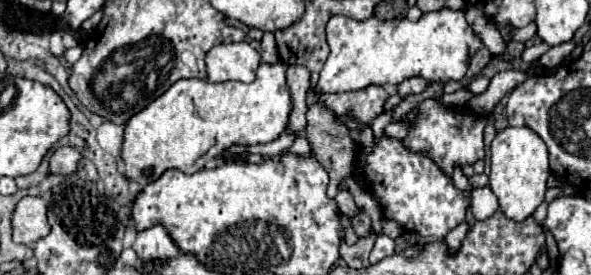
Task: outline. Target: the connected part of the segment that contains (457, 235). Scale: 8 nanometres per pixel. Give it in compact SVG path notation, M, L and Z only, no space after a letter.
M462 222L462 224L458 224L458 228L454 228L452 232L446 234L446 238L444 238L444 244L446 244L446 248L448 248L446 254L454 256L454 254L460 250L460 244L462 244L466 232L468 232L468 224Z

